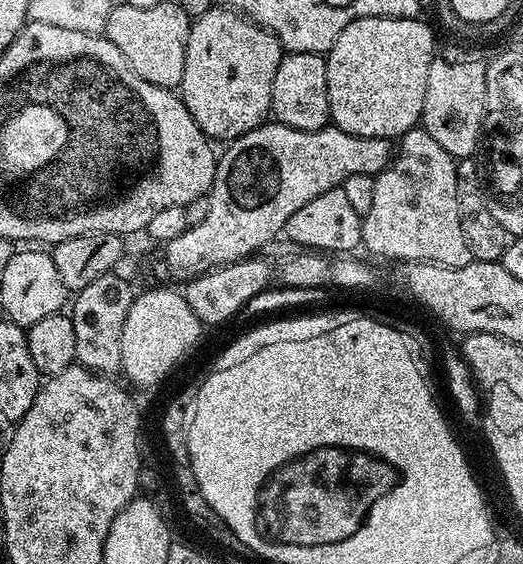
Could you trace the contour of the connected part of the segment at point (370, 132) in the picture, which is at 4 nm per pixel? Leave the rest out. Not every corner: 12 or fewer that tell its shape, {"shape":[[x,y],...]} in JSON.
{"shape":[[362,17],[325,54],[331,121],[420,124],[435,33]]}

